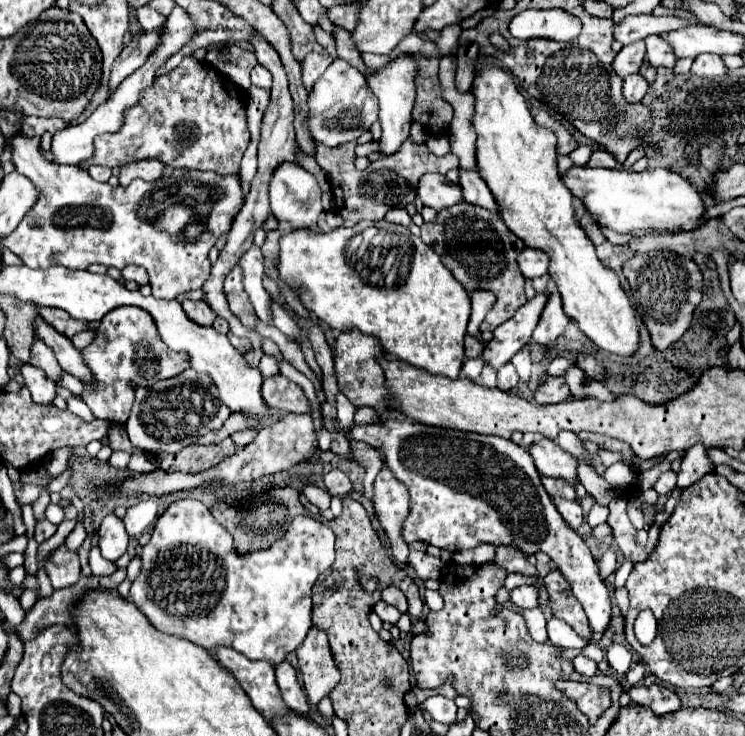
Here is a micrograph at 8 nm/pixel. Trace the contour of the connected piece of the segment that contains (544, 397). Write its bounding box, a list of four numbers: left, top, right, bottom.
[533,377,569,405]

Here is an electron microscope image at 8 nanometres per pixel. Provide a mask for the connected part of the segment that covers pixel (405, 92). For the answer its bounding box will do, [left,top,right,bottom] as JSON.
[367,55,417,155]

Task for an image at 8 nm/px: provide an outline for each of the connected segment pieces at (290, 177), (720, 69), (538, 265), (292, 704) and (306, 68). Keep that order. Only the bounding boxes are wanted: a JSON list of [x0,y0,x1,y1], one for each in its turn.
[[269,163,323,229],[691,53,727,77],[517,247,549,279],[275,661,309,717],[303,53,337,91]]

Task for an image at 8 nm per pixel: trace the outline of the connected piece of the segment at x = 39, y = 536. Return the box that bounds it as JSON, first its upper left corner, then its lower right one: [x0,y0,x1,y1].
[35,519,57,543]

